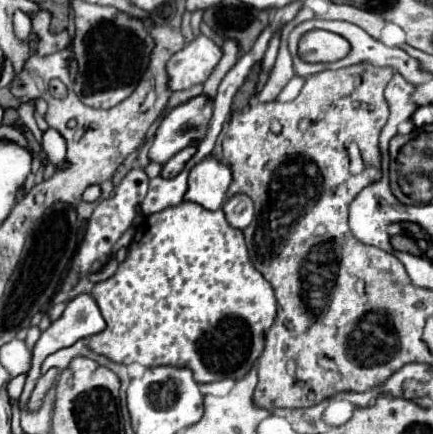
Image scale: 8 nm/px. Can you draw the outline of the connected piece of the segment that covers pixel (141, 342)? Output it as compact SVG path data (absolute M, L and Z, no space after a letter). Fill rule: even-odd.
M181 202L177 206L171 206L171 208L165 208L161 212L155 212L151 216L147 216L145 222L137 230L135 240L129 246L127 258L117 266L117 272L107 280L97 282L91 294L95 296L101 312L103 312L103 318L107 320L107 328L103 332L99 332L99 336L91 336L91 340L89 340L89 348L93 352L103 354L109 360L121 362L121 364L137 362L137 364L141 364L145 368L151 368L151 366L189 368L199 384L217 382L217 380L223 380L223 378L233 378L233 380L243 378L253 368L257 358L261 356L263 344L265 344L265 332L271 328L271 324L275 320L275 312L277 312L277 302L275 302L275 296L273 296L273 288L263 278L263 274L253 266L253 262L249 258L249 252L247 252L247 246L245 246L243 232L229 226L229 222L225 220L223 210L211 212L211 210L207 210L207 208L203 208L203 206L195 204L195 202Z

